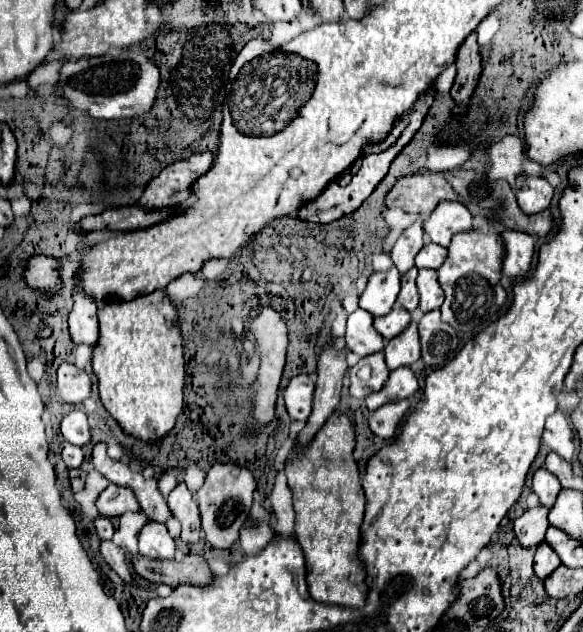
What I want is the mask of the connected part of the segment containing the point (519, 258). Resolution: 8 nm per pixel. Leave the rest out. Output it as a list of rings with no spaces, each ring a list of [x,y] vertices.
[[[505,229],[503,239],[503,273],[507,277],[523,277],[531,265],[535,241],[529,233]]]

